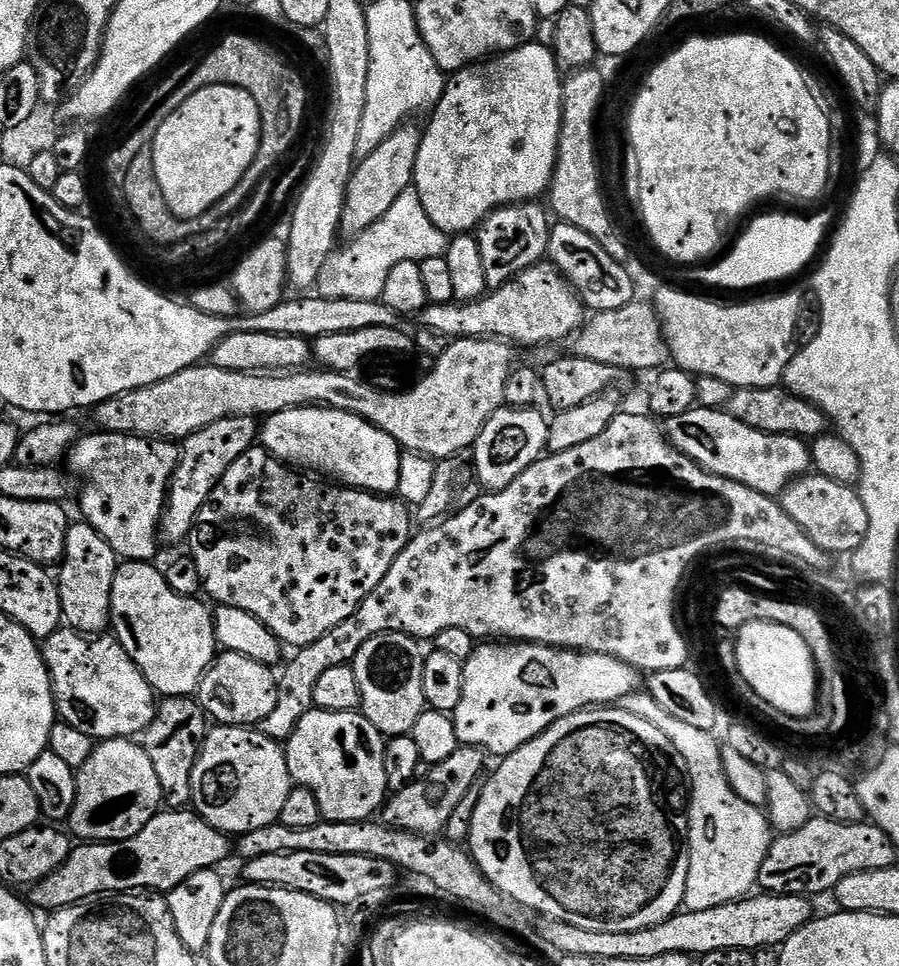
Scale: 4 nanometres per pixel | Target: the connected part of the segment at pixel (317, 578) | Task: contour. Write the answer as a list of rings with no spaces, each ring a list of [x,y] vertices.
[[[254,446],[246,450],[246,454],[242,454],[242,458],[238,458],[238,462],[230,466],[230,470],[226,470],[226,474],[222,474],[218,486],[214,486],[210,498],[202,506],[186,544],[187,547],[192,547],[190,555],[192,561],[198,566],[203,591],[209,592],[217,600],[215,602],[217,605],[234,606],[238,610],[246,610],[246,614],[254,614],[254,618],[261,620],[280,639],[281,645],[288,647],[289,644],[292,650],[299,650],[318,642],[318,638],[334,630],[334,626],[346,622],[346,618],[350,618],[350,614],[358,610],[358,606],[372,593],[374,586],[378,586],[378,582],[386,578],[386,570],[394,566],[394,558],[402,554],[402,550],[412,539],[414,535],[412,524],[414,525],[413,513],[409,505],[399,498],[393,498],[388,494],[364,492],[361,488],[350,488],[336,482],[325,482],[323,479],[313,478],[285,464],[276,456],[271,456],[262,446]]]

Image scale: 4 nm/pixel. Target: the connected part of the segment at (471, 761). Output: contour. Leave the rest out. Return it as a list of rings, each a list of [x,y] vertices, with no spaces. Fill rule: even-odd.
[[[461,746],[458,750],[454,750],[454,754],[446,758],[446,762],[431,765],[427,769],[428,773],[425,771],[411,784],[406,785],[402,790],[392,792],[387,797],[382,809],[383,823],[389,828],[397,828],[403,832],[413,832],[429,838],[439,837],[445,831],[458,804],[466,797],[476,780],[485,775],[484,759],[486,753],[482,748]]]

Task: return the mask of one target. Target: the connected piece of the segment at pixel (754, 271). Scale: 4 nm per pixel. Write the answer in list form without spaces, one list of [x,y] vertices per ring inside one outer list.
[[[772,216],[772,220],[760,220],[760,224],[756,224],[756,228],[748,232],[748,236],[735,237],[736,256],[732,256],[732,260],[728,258],[728,264],[720,258],[715,261],[713,268],[699,269],[699,283],[705,285],[707,280],[720,280],[716,288],[728,290],[756,288],[759,284],[784,280],[787,276],[802,271],[812,259],[817,259],[829,232],[824,226],[824,220],[780,220],[780,216]]]

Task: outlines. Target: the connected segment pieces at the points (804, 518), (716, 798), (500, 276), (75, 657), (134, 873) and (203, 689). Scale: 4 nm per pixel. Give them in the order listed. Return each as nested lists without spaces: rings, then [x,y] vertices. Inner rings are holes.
[[[805,474],[795,480],[783,494],[782,503],[786,514],[802,526],[802,530],[818,546],[829,554],[845,552],[851,554],[866,538],[868,515],[859,491],[855,487],[830,482],[830,478],[819,474]]]
[[[637,690],[624,697],[622,706],[638,718],[646,718],[646,722],[658,726],[658,730],[670,738],[690,781],[690,870],[686,874],[683,907],[689,912],[697,912],[745,899],[757,887],[762,862],[768,856],[774,832],[767,815],[761,809],[750,806],[750,802],[742,802],[742,798],[738,798],[726,782],[720,757],[721,741],[716,741],[712,732],[698,730],[698,726],[689,726],[674,718],[674,714],[666,714],[666,710],[662,710],[662,706],[658,706],[658,702],[643,691]]]
[[[540,202],[506,204],[484,219],[478,229],[478,239],[482,250],[482,270],[486,270],[489,289],[500,288],[518,273],[525,272],[547,257],[552,229],[546,208],[545,212]]]
[[[61,626],[57,632],[50,634],[50,638],[48,640],[43,641],[42,651],[44,654],[44,661],[48,667],[48,673],[52,679],[52,693],[56,699],[56,710],[59,719],[63,721],[63,723],[75,726],[77,730],[82,730],[82,734],[90,734],[93,740],[97,742],[103,742],[106,740],[126,740],[129,738],[139,737],[144,731],[146,731],[146,729],[148,729],[150,722],[154,722],[158,707],[157,693],[152,691],[150,682],[146,682],[144,671],[134,663],[134,661],[130,658],[130,654],[126,654],[124,647],[122,647],[122,645],[111,635],[100,634],[93,638],[91,635],[76,632],[70,627]]]
[[[161,810],[155,818],[146,822],[146,826],[134,838],[118,840],[115,842],[84,842],[73,847],[68,860],[54,874],[44,880],[31,885],[31,903],[37,909],[68,908],[71,904],[82,904],[86,900],[103,897],[105,894],[119,894],[121,892],[134,892],[137,890],[155,890],[160,894],[167,894],[177,888],[186,878],[195,872],[215,869],[228,856],[229,837],[219,832],[196,815],[192,810]]]
[[[221,651],[200,683],[200,707],[220,726],[258,726],[280,701],[278,676],[272,672],[269,665],[254,662],[246,654]]]

